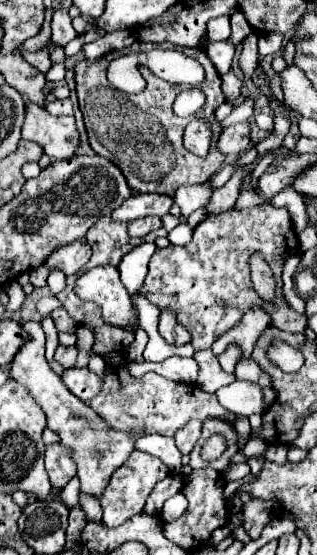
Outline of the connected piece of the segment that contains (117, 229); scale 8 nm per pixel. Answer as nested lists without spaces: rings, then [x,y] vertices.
[[[105,216],[89,228],[87,242],[93,248],[93,256],[84,271],[100,265],[111,265],[117,268],[121,258],[133,248],[137,248],[139,244],[143,244],[145,238],[131,238],[127,234],[125,222],[115,222],[111,216]]]

